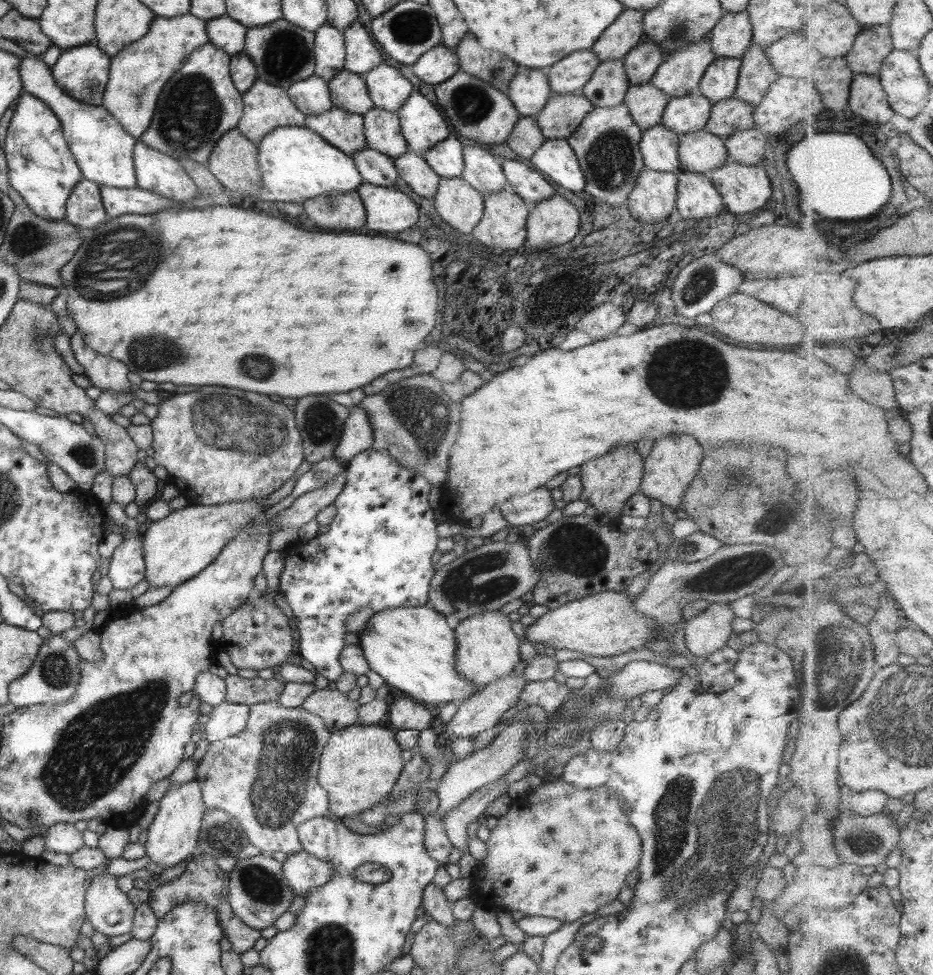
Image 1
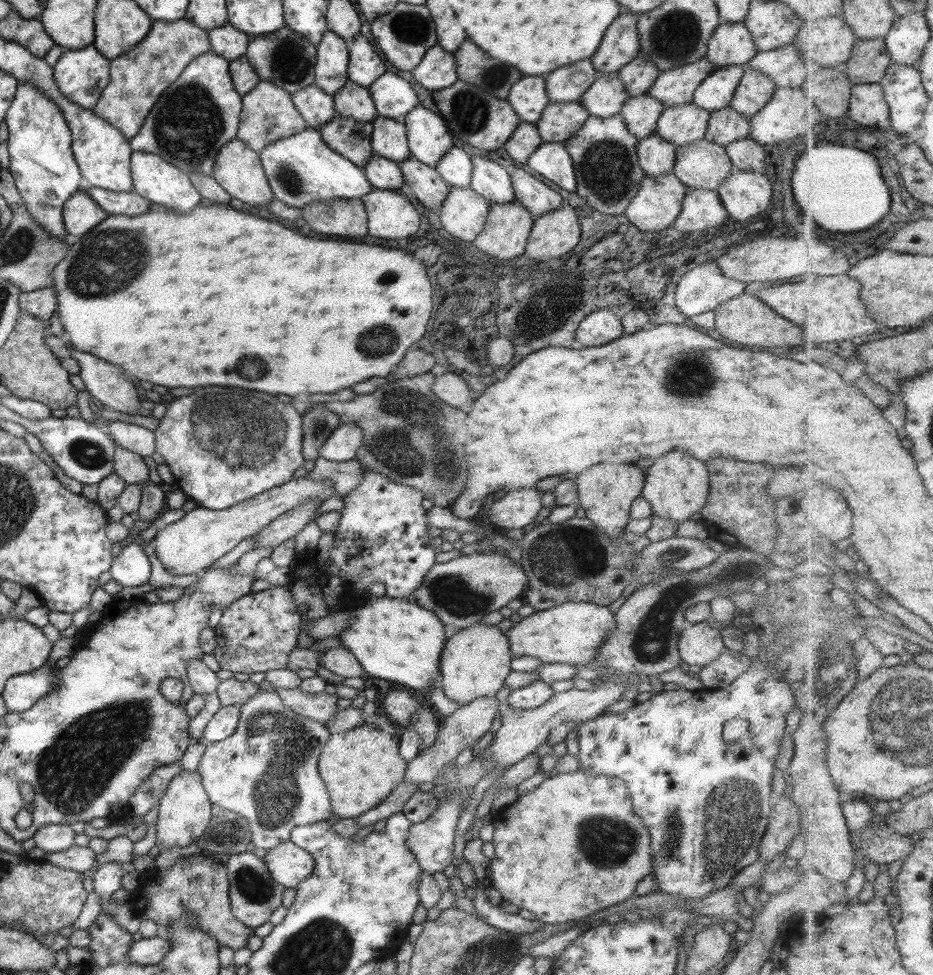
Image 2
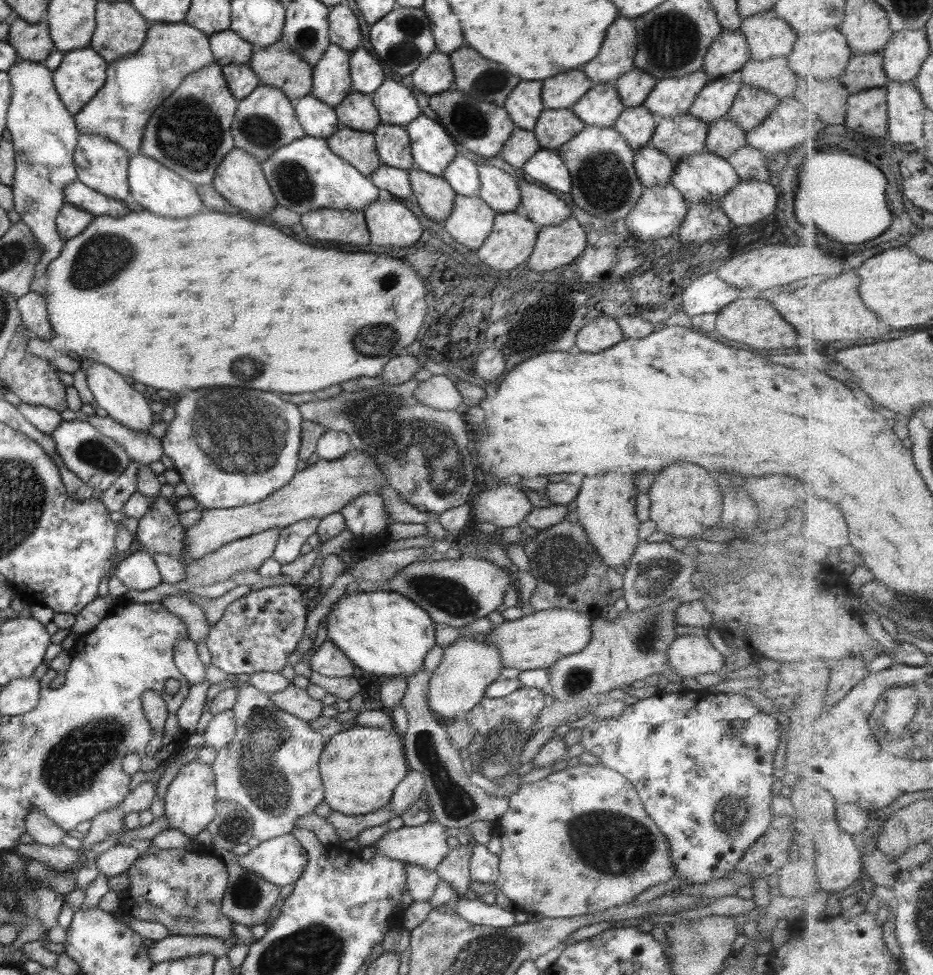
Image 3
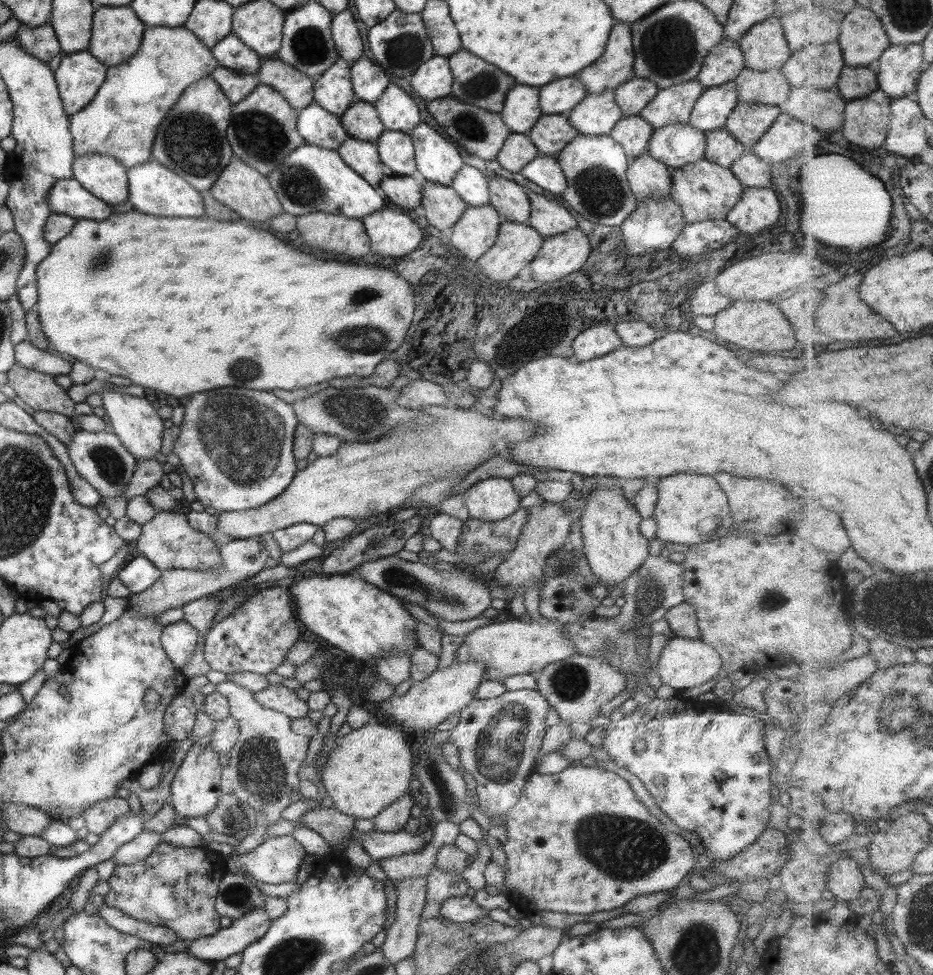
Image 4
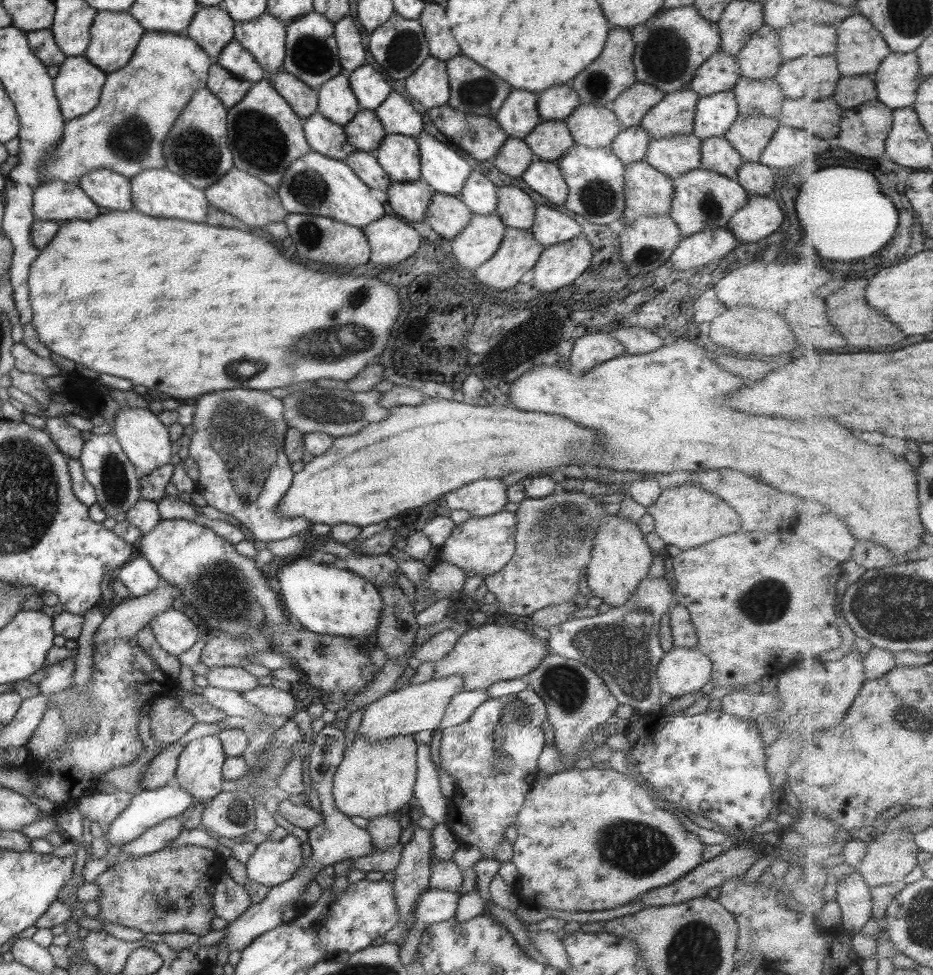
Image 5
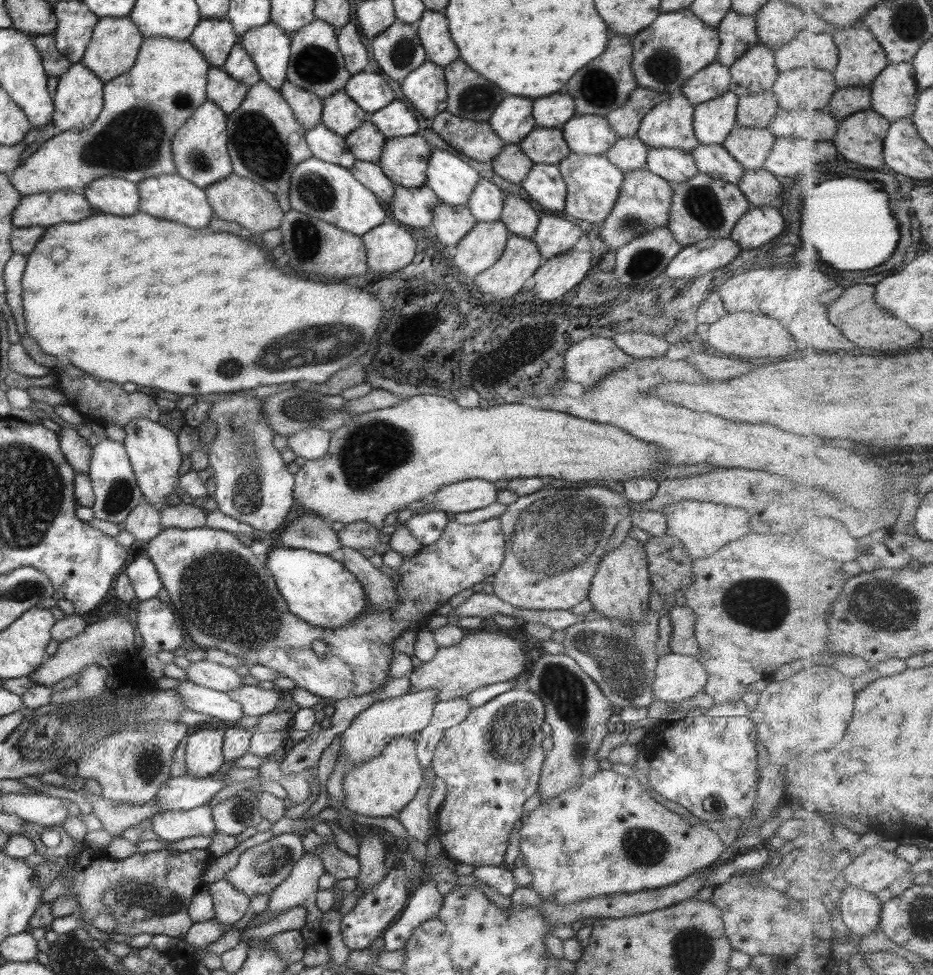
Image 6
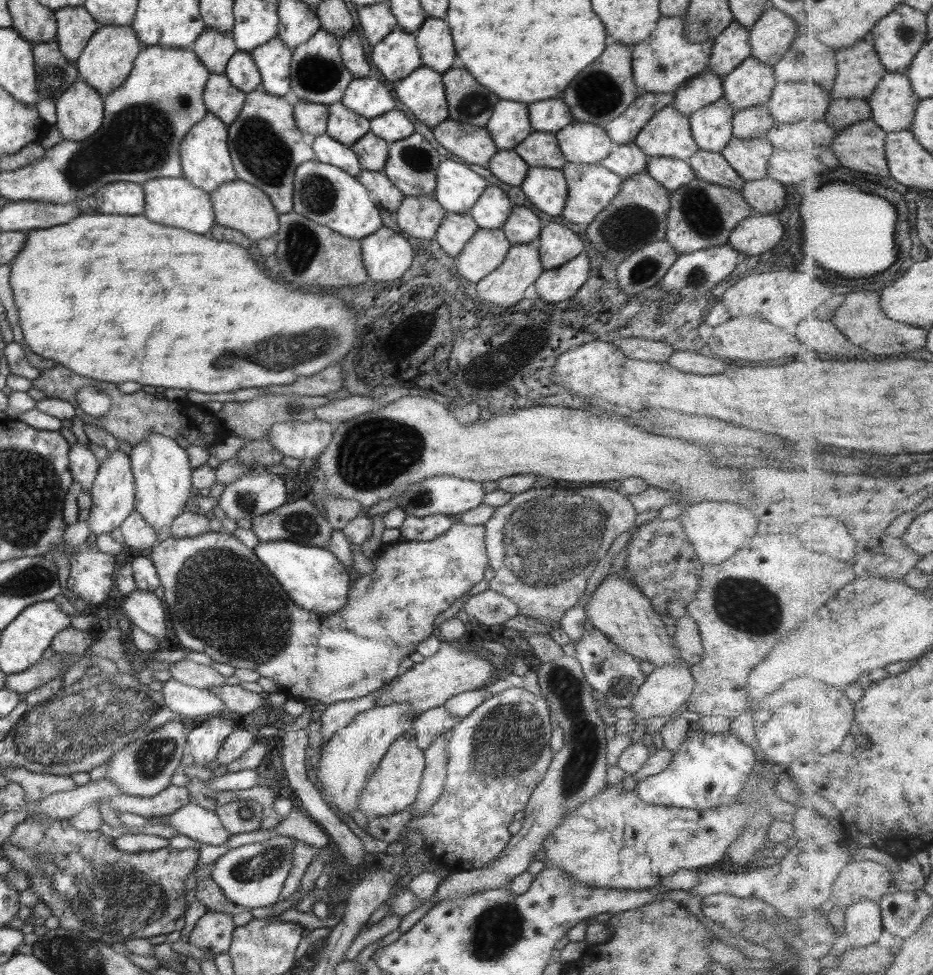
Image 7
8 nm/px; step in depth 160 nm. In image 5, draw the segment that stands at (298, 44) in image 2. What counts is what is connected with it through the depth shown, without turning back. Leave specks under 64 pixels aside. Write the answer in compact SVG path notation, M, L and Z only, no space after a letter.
M283 70L267 72L265 80L272 84L275 92L285 100L289 108L301 119L316 112L318 101L316 89L309 88Z

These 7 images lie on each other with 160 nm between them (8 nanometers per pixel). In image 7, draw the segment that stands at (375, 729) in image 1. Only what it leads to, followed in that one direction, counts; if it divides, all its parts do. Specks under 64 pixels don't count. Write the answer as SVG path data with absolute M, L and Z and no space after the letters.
M399 736L389 745L365 788L358 795L357 810L368 818L401 812L416 799L423 769L424 751L419 750L414 740L406 740L403 736Z

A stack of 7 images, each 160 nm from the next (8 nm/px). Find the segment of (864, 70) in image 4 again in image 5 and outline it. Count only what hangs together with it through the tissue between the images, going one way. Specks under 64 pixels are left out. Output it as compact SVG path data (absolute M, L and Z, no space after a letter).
M872 75L842 77L833 98L841 108L855 109L878 98L878 88Z

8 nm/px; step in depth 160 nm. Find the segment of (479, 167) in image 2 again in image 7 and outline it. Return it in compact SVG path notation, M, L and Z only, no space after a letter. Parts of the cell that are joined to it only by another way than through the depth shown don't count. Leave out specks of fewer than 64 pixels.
M512 205L509 216L500 229L510 245L532 244L539 236L541 222L527 207Z

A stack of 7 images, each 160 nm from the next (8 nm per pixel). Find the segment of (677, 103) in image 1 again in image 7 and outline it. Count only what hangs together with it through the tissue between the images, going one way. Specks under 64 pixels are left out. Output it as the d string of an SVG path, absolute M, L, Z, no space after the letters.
M662 156L648 157L644 172L669 193L691 182L695 176L687 161Z

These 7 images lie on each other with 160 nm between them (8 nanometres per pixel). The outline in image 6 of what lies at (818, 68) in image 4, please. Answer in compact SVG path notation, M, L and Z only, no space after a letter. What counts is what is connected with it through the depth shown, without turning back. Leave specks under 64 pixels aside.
M797 68L778 73L771 91L779 109L822 110L829 108L838 89L833 72Z

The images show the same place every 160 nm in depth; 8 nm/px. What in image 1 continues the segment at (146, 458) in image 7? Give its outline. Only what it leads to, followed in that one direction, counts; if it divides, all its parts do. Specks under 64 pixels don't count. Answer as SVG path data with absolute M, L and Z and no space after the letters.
M78 332L71 335L69 339L75 362L83 367L82 374L90 382L90 386L95 386L101 391L109 390L119 394L131 390L127 381L129 370L122 362L87 348Z

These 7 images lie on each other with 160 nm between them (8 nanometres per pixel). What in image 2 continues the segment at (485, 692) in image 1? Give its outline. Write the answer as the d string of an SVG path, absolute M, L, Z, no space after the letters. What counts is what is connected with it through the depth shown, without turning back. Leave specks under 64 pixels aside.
M483 696L457 708L455 712L445 717L438 729L437 740L426 748L422 754L417 754L406 763L405 782L414 782L417 785L432 784L435 782L443 765L453 762L463 748L474 746L481 739L491 724L495 712L498 710L498 701L494 696Z

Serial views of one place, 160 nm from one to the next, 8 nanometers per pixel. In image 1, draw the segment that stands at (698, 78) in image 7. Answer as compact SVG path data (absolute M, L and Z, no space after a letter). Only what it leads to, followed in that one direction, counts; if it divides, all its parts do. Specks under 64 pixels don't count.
M745 10L723 13L707 35L715 57L743 58L752 44L751 25Z

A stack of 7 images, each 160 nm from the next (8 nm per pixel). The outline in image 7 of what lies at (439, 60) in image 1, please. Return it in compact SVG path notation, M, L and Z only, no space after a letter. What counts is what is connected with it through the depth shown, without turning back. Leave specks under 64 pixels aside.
M420 67L399 80L395 86L397 100L430 129L448 118L442 75Z

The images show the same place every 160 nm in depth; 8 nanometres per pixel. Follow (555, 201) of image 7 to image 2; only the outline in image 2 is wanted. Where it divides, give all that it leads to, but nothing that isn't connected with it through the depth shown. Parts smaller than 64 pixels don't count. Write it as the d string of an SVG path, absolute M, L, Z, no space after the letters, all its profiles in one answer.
M542 142L529 155L525 166L529 166L533 172L541 174L563 190L575 190L573 163L562 143Z

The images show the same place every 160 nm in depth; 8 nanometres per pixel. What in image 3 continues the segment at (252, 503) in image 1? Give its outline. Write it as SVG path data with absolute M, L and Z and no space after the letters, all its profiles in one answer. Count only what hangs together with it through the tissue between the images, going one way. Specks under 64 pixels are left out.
M351 449L337 460L318 460L315 464L306 467L301 472L296 472L293 479L279 488L279 491L271 493L267 499L261 500L259 503L251 504L243 507L222 508L222 509L204 509L202 511L202 519L197 524L185 528L186 547L183 550L183 564L195 562L201 556L207 556L211 552L215 552L221 545L228 542L239 540L271 528L285 528L289 524L305 520L305 518L323 518L334 512L341 512L345 505L349 505L353 499L363 495L363 493L378 493L379 487L387 486L385 476L377 466L375 460L371 460L365 456L363 452Z

